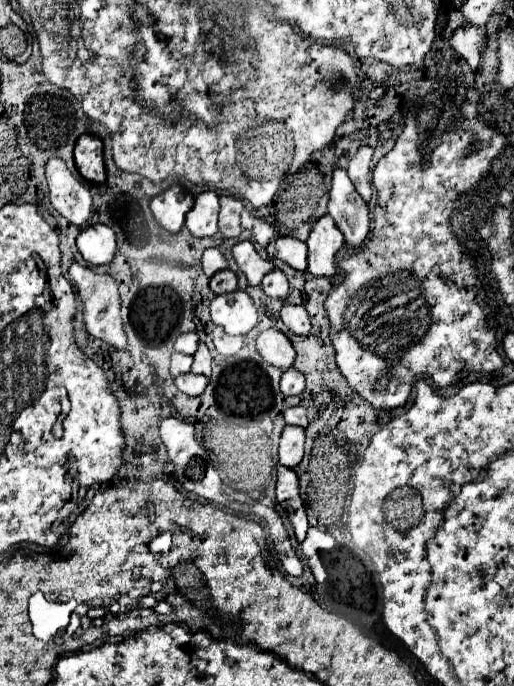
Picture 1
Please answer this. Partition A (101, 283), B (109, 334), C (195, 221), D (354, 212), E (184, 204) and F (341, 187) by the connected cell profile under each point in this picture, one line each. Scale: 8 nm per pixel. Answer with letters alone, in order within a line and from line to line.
A B
C
D F
E

